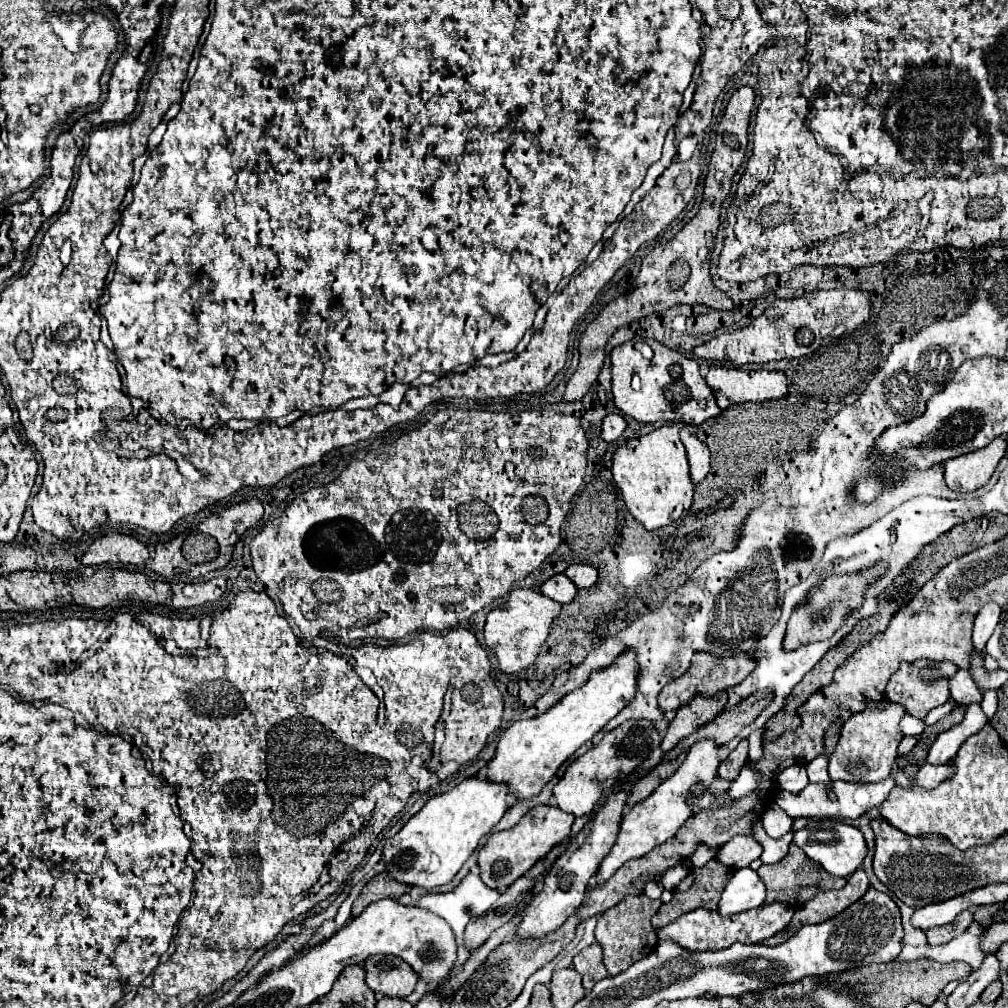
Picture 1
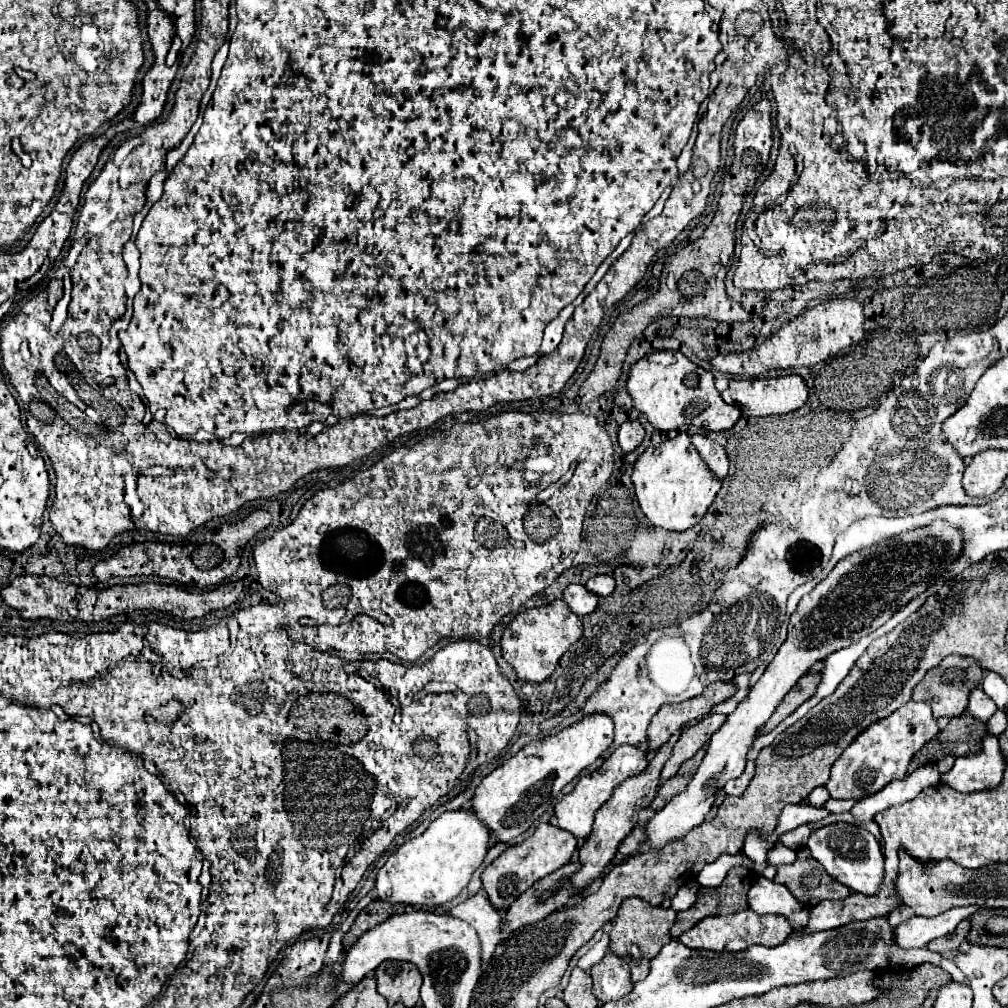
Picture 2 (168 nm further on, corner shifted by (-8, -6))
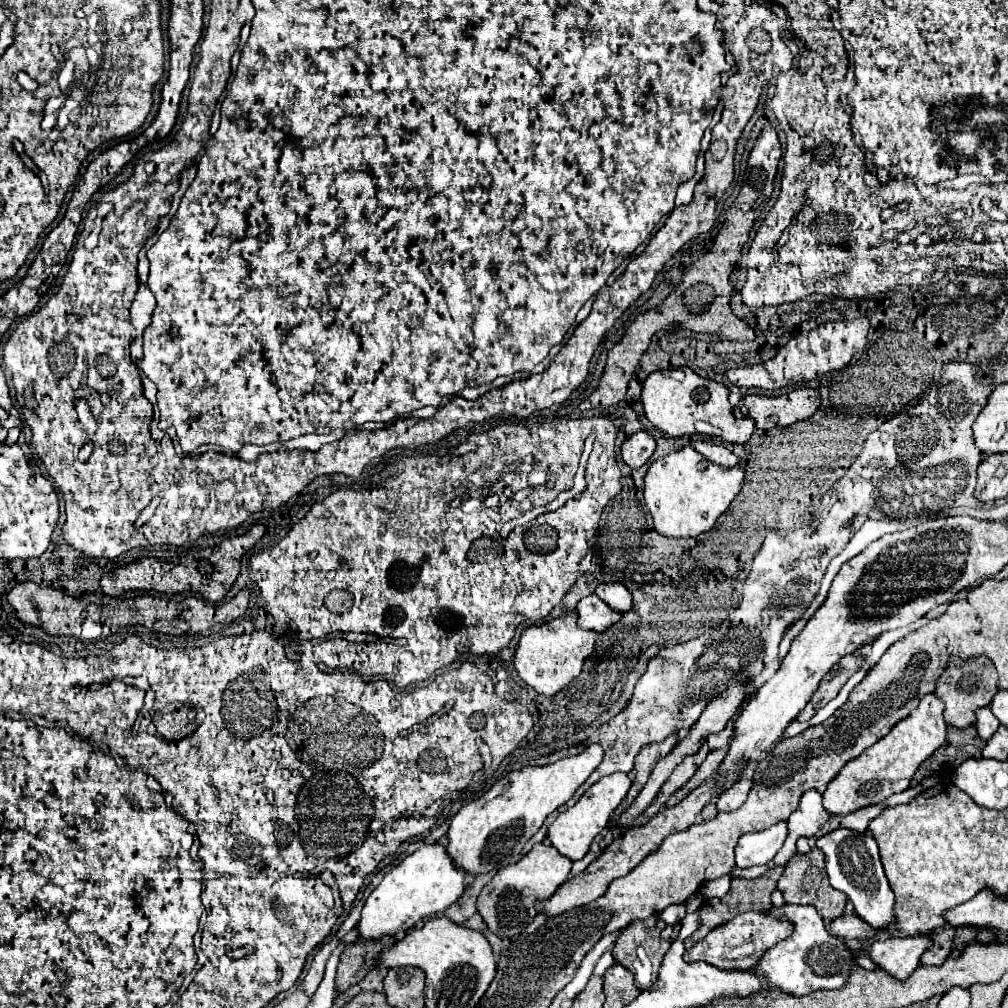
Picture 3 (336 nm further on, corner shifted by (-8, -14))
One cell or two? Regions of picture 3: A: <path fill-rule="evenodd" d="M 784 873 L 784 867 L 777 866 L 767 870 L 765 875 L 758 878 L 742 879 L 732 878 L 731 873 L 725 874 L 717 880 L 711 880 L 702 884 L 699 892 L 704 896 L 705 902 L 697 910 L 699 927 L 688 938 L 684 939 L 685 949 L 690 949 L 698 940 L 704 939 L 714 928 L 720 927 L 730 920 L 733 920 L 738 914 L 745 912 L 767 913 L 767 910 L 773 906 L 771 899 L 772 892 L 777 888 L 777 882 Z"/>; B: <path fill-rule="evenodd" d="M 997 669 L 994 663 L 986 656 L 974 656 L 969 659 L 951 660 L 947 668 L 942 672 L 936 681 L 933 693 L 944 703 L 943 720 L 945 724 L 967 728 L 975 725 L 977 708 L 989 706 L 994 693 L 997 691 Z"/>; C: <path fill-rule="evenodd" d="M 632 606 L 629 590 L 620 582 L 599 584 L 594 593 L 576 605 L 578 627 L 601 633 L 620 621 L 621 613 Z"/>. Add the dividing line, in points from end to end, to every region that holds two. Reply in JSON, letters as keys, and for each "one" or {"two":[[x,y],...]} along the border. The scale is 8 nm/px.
{"A":{"two":[[732,878],[726,893],[722,897],[705,899]]},"B":"one","C":{"two":[[593,594],[607,603],[620,613]]}}

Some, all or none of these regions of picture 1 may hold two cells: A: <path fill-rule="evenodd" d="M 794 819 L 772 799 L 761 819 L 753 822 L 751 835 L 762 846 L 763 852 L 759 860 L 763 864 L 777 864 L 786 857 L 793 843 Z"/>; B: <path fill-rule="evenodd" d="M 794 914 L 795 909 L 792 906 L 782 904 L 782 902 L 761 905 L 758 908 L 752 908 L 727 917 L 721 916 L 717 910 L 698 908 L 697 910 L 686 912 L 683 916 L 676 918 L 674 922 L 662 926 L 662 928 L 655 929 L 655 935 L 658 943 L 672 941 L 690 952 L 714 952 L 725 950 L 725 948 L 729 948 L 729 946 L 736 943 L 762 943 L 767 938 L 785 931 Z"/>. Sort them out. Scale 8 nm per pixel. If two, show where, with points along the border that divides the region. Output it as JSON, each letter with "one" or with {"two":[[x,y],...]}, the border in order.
{"A":{"two":[[761,819],[763,829],[771,837],[776,838],[786,832],[792,833]]},"B":"one"}

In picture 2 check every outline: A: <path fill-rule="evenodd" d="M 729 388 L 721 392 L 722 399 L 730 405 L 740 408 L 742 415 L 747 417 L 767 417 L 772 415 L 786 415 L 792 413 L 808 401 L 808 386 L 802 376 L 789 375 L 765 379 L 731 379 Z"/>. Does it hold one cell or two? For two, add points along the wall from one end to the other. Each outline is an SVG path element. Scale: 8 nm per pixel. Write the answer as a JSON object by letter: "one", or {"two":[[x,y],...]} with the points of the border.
{"A":"one"}

